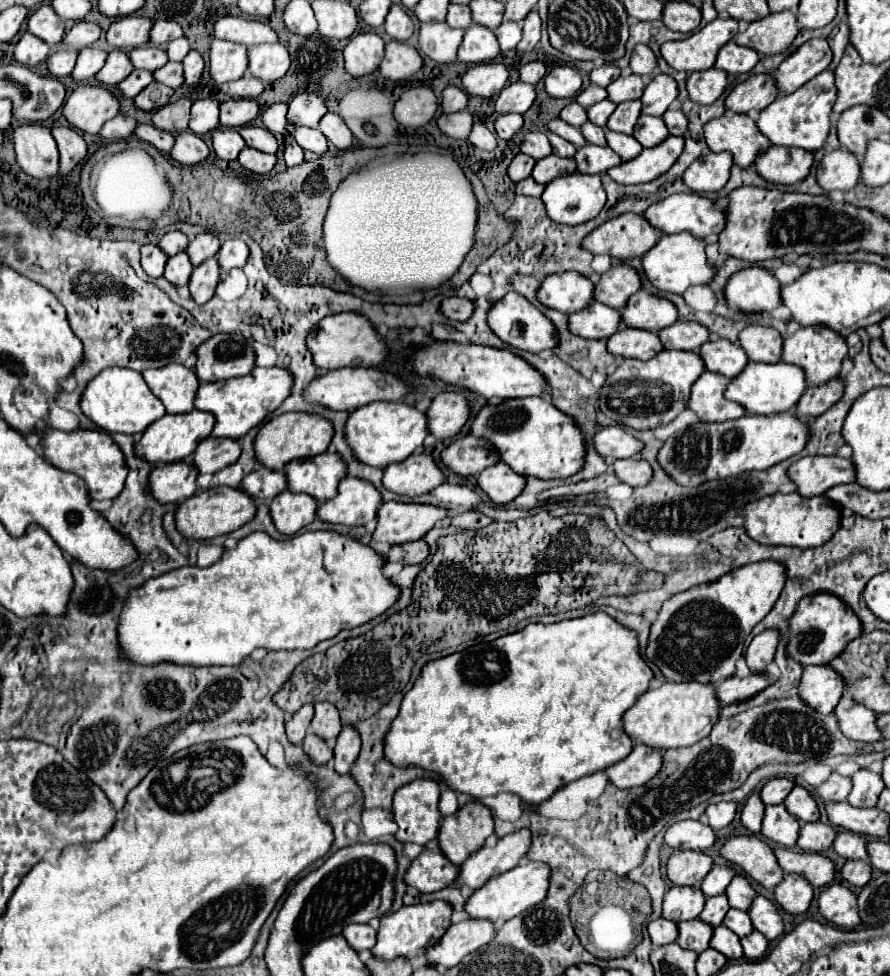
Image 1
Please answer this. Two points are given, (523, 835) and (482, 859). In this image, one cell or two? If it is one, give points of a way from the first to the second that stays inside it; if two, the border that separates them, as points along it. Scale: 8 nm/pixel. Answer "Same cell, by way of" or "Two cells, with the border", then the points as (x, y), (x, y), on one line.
Same cell, by way of (497, 856), (484, 866)

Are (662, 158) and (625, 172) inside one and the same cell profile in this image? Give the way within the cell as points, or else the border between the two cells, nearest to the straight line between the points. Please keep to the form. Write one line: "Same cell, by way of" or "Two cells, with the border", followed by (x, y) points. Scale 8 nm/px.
Same cell, by way of (643, 164)

